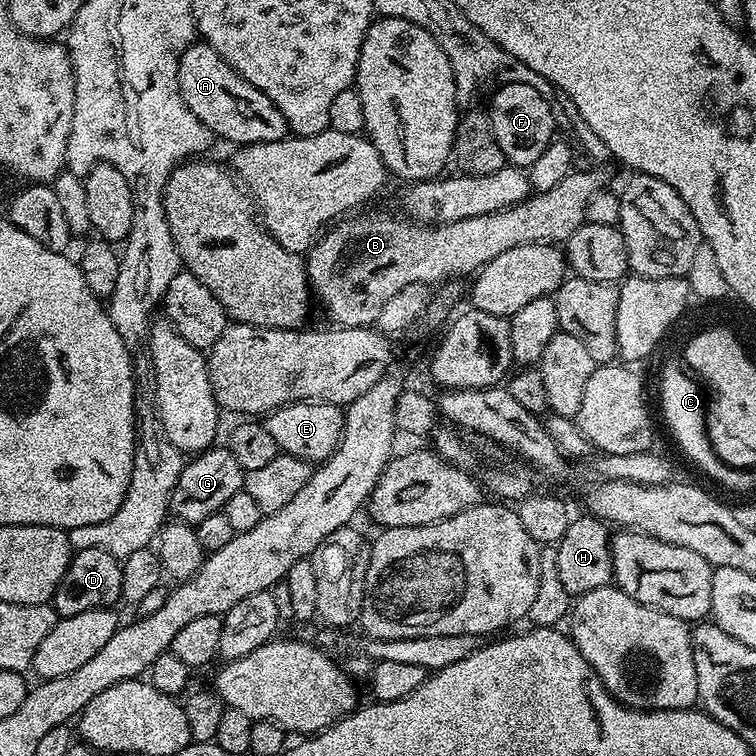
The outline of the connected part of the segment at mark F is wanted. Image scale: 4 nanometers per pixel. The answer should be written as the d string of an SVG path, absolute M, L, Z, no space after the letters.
M501 83L499 87L492 96L492 105L486 108L494 138L498 146L502 146L502 154L509 165L530 166L538 162L542 150L546 150L546 146L550 146L557 135L553 108L548 105L546 98L542 98L542 94L538 94L538 90L534 90L534 86Z

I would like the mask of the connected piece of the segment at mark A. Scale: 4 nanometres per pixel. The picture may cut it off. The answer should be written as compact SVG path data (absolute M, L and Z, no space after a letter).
M197 42L184 51L178 62L178 90L198 122L210 126L214 135L221 141L229 140L232 146L278 142L289 135L282 110L262 90L250 86L209 44Z

